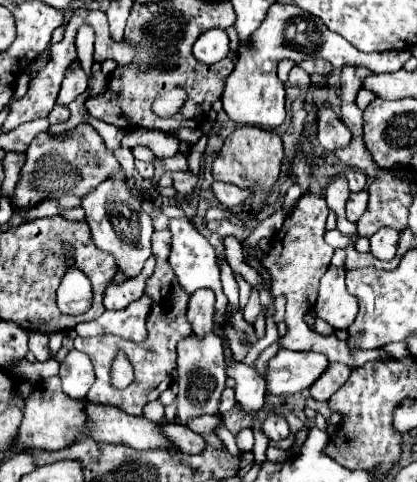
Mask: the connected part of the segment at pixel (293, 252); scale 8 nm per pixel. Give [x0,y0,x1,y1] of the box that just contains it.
[243,194,389,368]

